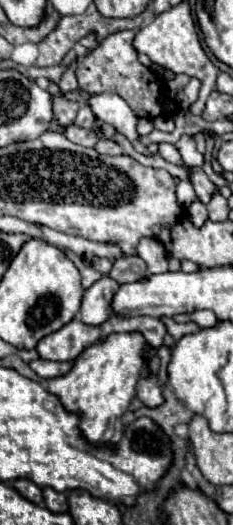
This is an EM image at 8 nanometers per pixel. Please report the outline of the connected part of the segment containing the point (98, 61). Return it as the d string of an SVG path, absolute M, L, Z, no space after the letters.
M133 30L111 34L101 42L101 46L91 50L89 56L81 58L75 72L79 80L79 88L85 90L87 94L101 94L101 92L119 94L121 98L125 98L125 102L133 108L133 112L139 118L157 118L161 114L169 114L167 96L165 92L161 94L161 80L151 68L139 62L137 50L133 48L133 38L135 38Z

